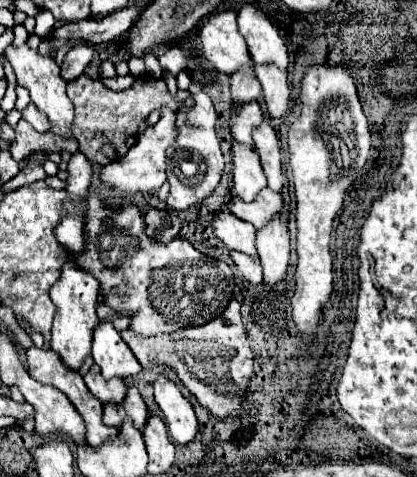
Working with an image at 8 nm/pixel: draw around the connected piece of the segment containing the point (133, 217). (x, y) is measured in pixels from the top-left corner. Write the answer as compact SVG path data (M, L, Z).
M95 188L89 190L85 250L73 256L73 260L99 280L105 302L115 310L129 310L133 314L129 328L137 334L201 326L225 310L235 288L233 272L225 262L207 258L181 236L169 242L169 246L157 246L145 234L145 222L137 206L111 212L97 198Z

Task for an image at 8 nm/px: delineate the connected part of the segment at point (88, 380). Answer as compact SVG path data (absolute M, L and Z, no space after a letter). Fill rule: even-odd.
M93 364L91 370L83 376L89 392L99 398L101 402L121 402L121 398L125 396L125 382L121 378L111 378L111 380L105 380L99 372L99 368Z

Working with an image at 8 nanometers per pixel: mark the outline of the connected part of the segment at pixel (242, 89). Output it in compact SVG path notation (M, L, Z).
M243 66L237 74L233 74L231 78L231 96L239 98L243 102L247 100L255 100L261 96L261 84L255 78L255 72L251 66Z

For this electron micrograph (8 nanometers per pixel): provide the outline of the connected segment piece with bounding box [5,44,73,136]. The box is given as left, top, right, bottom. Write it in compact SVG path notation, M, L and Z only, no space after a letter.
M27 44L23 46L7 46L5 48L5 58L11 62L15 74L17 74L17 82L21 86L25 86L31 94L31 102L37 104L37 108L41 108L41 112L45 112L53 124L53 132L63 134L63 136L71 136L71 122L73 122L73 104L69 102L67 94L65 94L65 82L59 76L59 64L55 58L51 56L41 56L37 48L31 48Z

